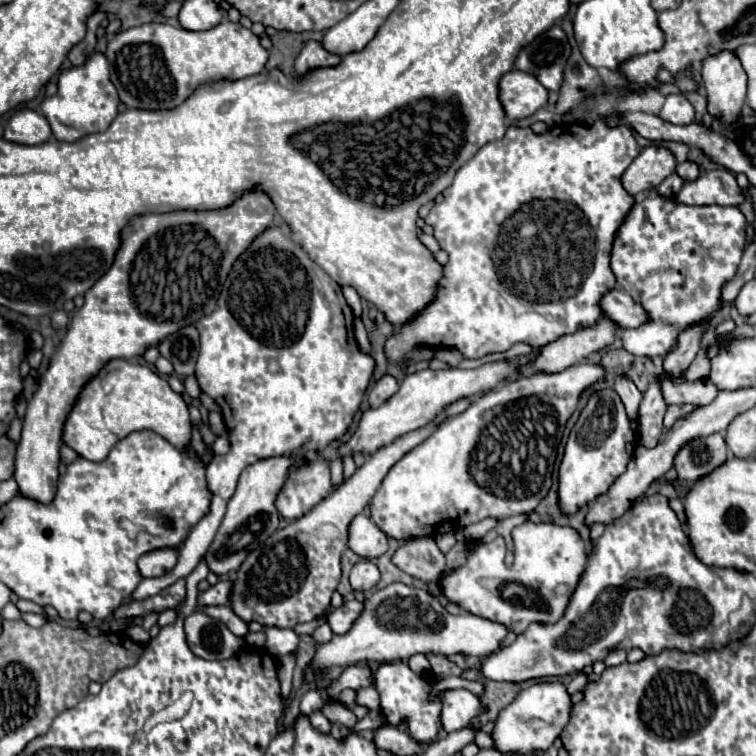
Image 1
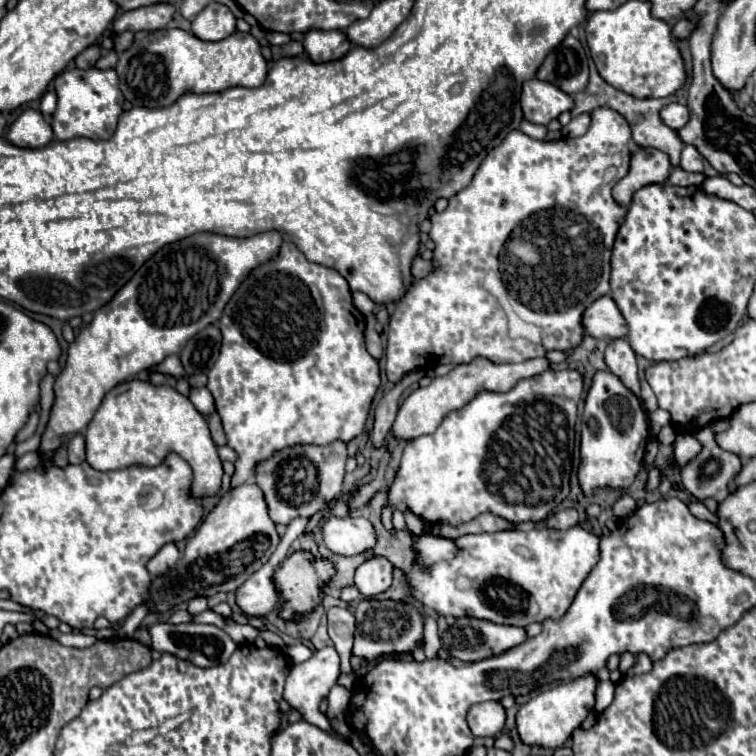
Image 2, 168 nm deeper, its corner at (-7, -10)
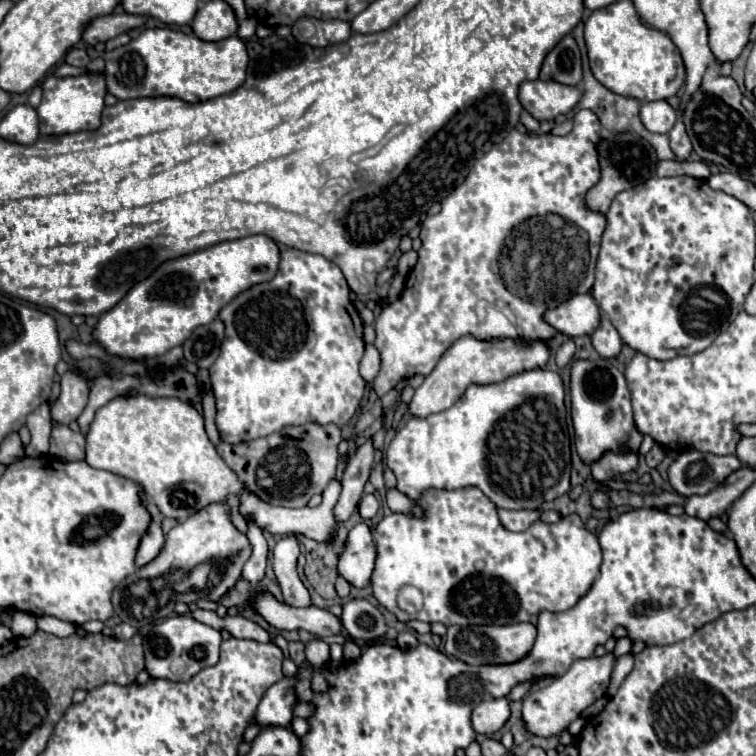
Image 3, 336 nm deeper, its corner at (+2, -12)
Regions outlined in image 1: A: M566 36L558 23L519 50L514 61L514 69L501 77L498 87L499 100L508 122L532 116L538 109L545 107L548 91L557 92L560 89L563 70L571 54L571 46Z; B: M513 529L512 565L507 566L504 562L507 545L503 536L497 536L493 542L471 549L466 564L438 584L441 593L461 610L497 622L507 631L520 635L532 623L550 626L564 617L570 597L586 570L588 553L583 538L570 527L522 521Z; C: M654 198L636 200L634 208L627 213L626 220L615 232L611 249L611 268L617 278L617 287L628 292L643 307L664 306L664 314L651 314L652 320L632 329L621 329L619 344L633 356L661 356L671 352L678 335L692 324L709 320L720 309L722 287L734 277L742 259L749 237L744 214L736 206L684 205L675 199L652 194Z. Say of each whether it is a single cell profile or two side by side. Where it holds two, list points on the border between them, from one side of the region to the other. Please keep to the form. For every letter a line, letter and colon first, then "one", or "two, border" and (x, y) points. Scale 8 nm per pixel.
A: two, border (514, 68), (529, 72), (548, 90)
B: one
C: one

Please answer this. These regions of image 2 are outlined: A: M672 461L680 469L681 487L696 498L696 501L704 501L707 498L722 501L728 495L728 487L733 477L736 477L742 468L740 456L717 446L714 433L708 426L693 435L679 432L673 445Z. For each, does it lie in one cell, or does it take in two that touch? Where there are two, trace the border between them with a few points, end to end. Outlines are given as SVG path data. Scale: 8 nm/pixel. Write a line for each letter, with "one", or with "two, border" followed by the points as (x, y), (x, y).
A: two, border (692, 435), (701, 442), (702, 447), (679, 468)

